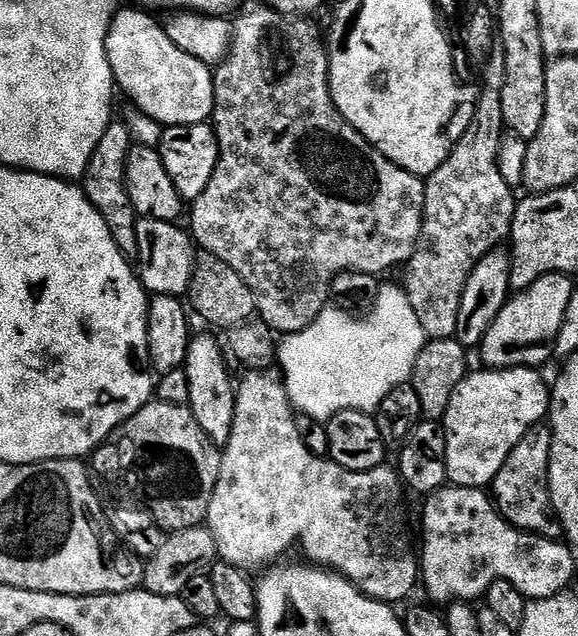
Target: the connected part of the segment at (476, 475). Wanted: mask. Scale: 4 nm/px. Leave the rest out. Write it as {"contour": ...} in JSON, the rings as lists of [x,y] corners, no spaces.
{"contour":[[[513,366],[510,370],[481,370],[478,374],[470,373],[467,378],[467,386],[473,391],[469,399],[461,406],[457,414],[457,423],[451,426],[452,442],[446,448],[446,468],[450,475],[458,474],[458,479],[467,480],[468,485],[474,488],[485,488],[493,481],[493,477],[503,468],[507,456],[523,440],[523,436],[530,428],[538,425],[541,418],[551,410],[551,386],[537,370],[529,366]]]}

